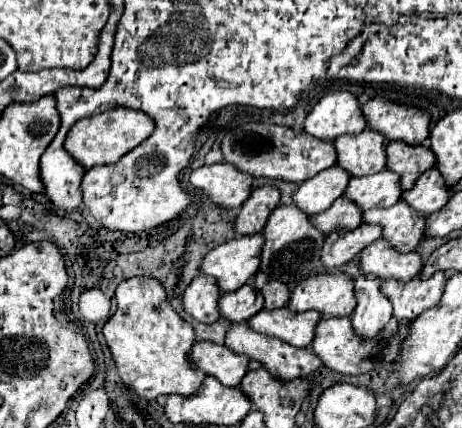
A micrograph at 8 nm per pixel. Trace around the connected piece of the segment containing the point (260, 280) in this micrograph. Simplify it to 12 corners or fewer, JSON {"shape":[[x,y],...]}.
{"shape":[[256,273],[254,285],[264,295],[264,309],[280,309],[290,297],[284,283]]}

